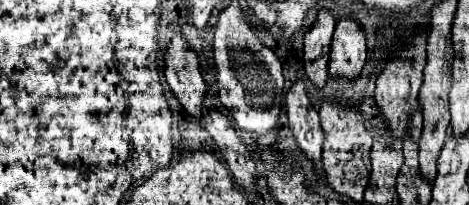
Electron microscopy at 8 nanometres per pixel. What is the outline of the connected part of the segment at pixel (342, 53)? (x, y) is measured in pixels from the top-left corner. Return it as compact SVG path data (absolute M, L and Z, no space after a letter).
M352 19L336 23L330 43L330 75L334 79L356 81L366 65L366 39L360 35L360 25Z

